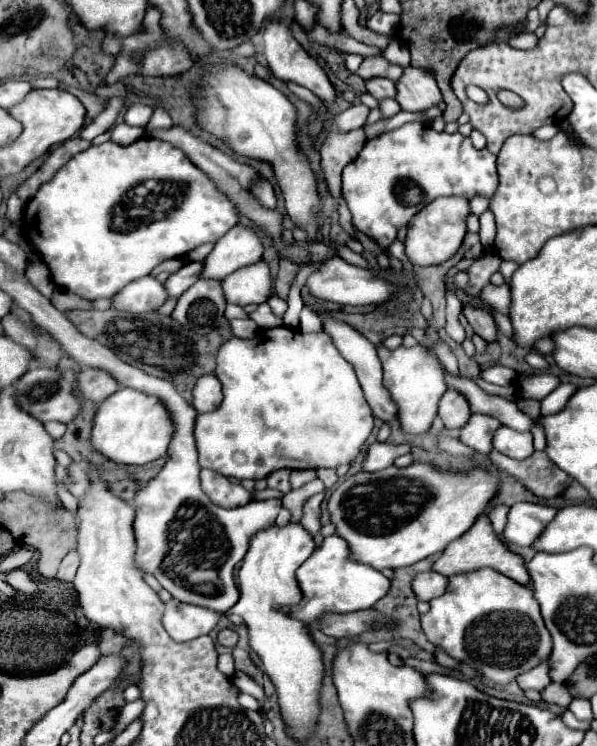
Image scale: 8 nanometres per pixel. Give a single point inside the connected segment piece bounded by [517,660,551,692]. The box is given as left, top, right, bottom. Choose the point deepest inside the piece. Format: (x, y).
(536, 679)

